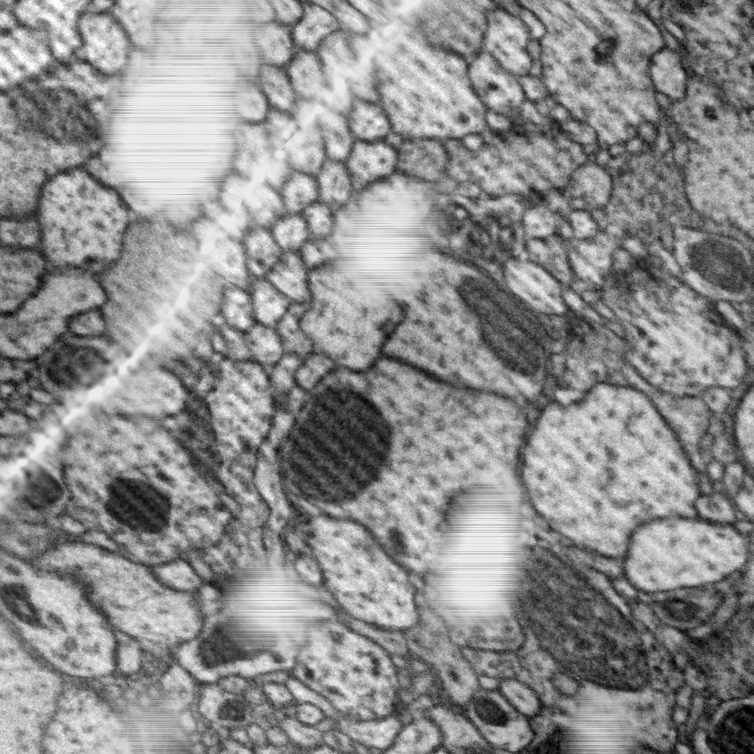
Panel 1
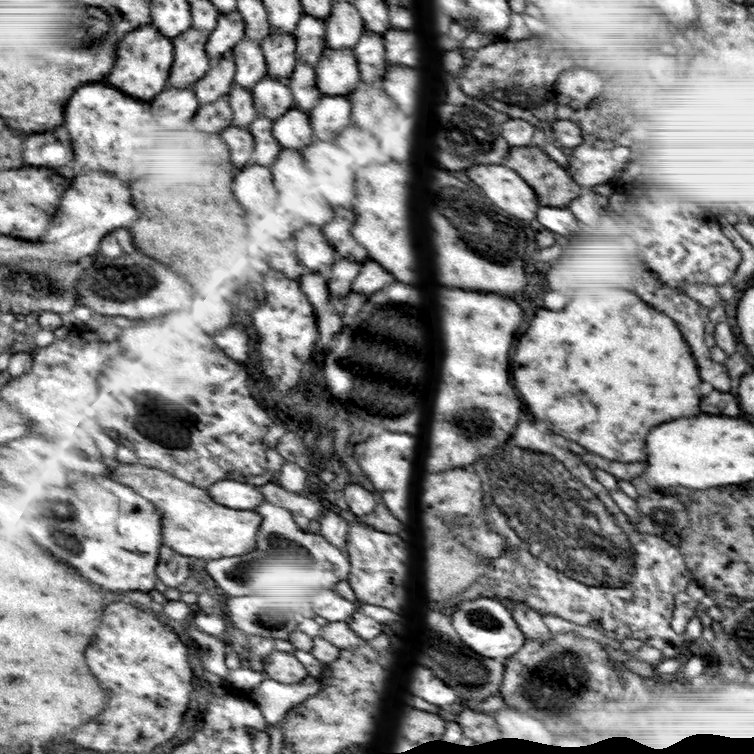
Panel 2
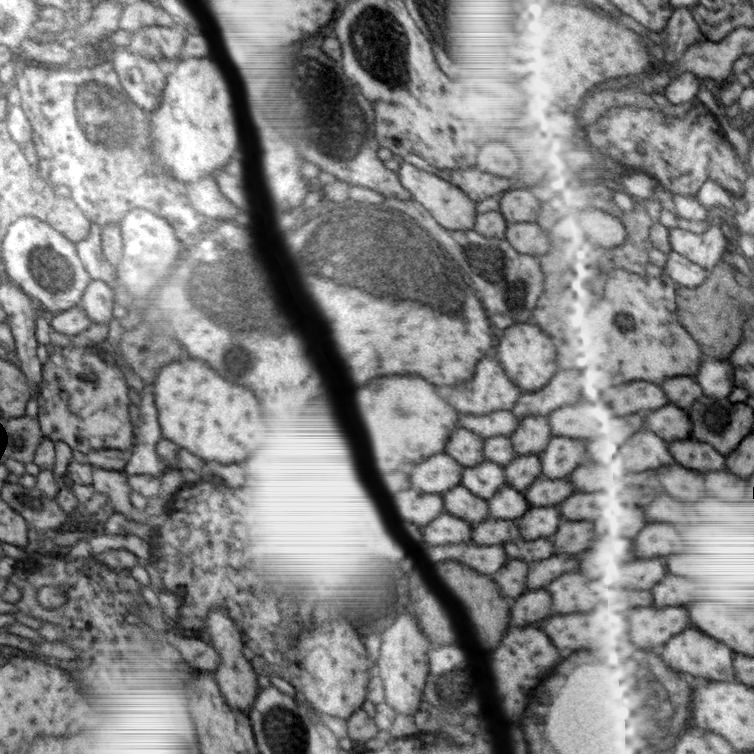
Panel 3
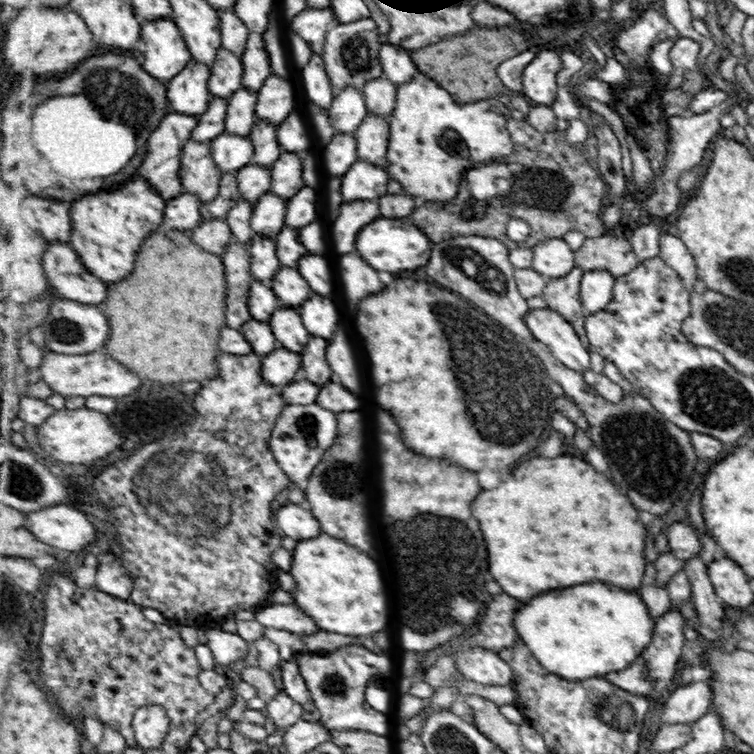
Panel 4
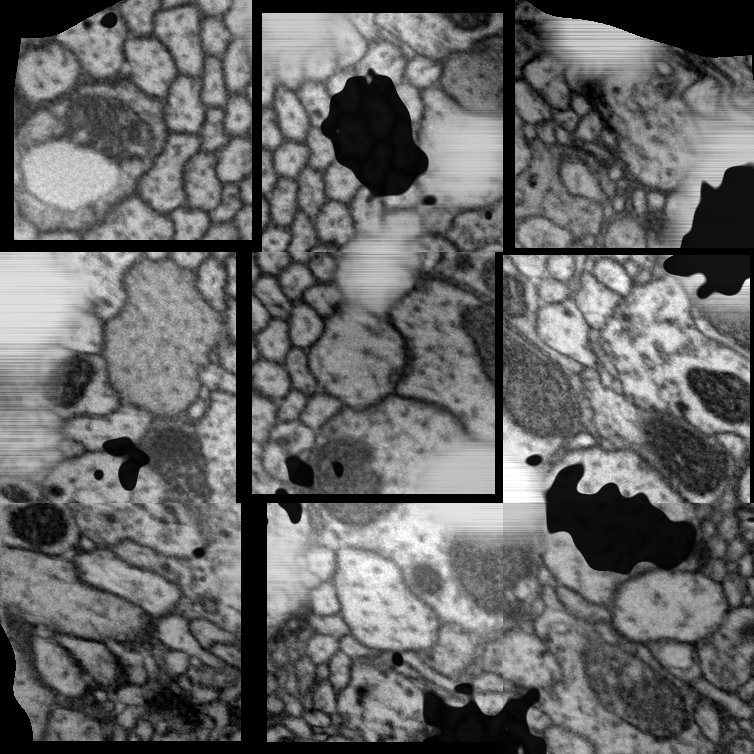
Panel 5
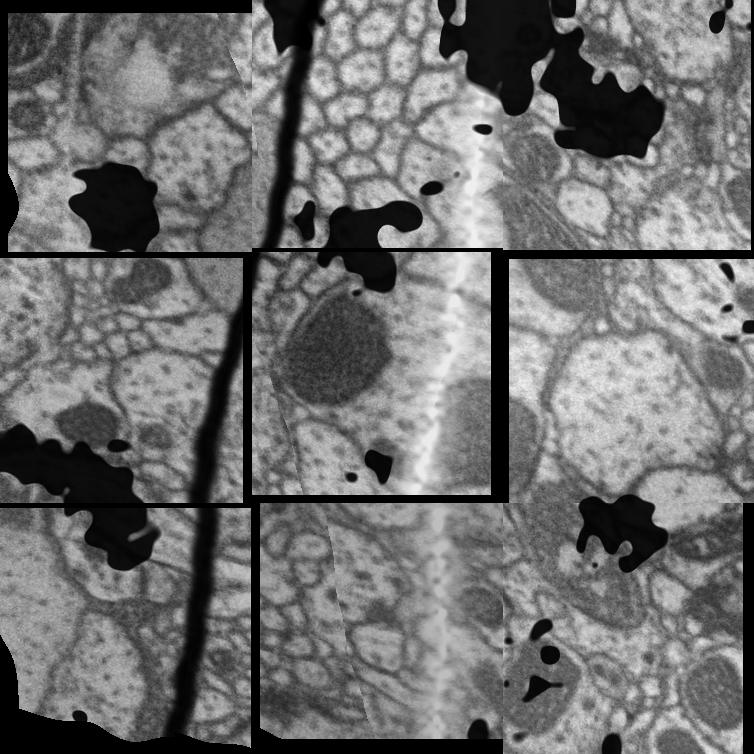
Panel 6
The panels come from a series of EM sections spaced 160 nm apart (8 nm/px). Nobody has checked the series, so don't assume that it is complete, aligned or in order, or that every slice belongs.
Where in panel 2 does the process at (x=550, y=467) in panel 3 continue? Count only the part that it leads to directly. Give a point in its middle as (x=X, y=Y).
(x=338, y=74)

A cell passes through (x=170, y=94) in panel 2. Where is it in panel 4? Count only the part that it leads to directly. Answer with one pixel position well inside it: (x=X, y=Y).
(x=184, y=214)

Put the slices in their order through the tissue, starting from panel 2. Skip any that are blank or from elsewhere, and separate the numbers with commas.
2, 1, 6, 5, 3, 4

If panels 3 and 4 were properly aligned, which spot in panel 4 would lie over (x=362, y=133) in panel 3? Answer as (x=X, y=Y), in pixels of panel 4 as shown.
(x=625, y=409)

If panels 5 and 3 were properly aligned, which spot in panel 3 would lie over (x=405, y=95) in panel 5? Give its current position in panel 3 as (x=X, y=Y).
(x=702, y=389)

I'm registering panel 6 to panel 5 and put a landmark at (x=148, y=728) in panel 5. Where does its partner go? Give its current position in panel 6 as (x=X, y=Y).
(x=176, y=645)

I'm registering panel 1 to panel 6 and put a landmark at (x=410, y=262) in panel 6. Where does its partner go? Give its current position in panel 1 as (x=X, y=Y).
(x=384, y=350)

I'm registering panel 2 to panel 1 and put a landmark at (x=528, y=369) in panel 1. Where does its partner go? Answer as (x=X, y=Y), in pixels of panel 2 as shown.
(x=507, y=276)

